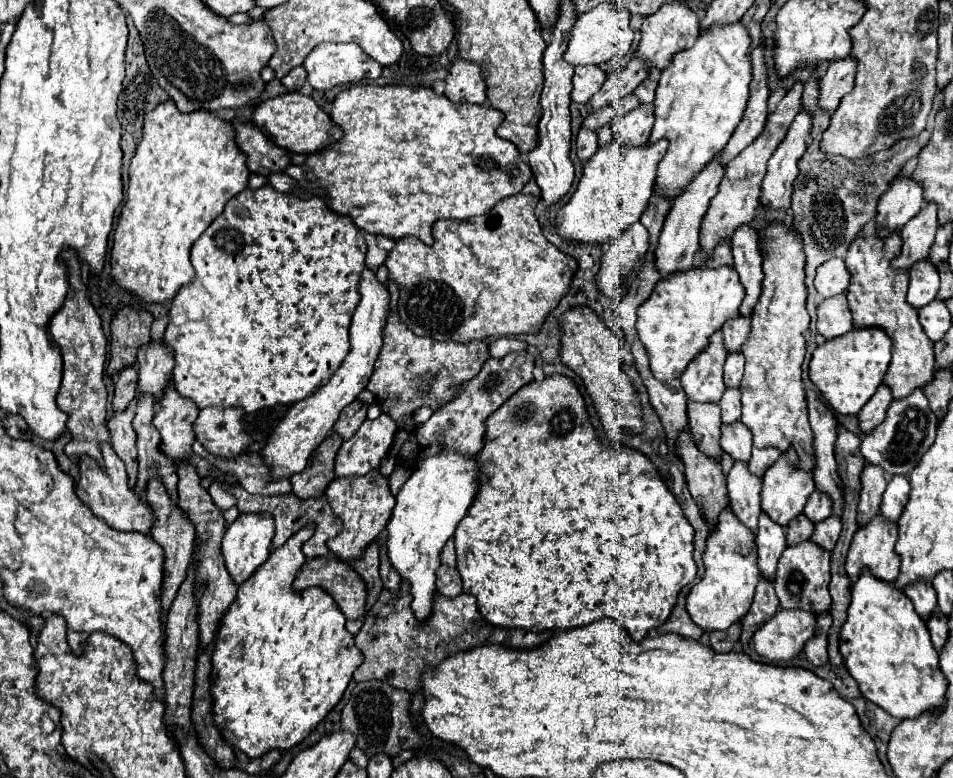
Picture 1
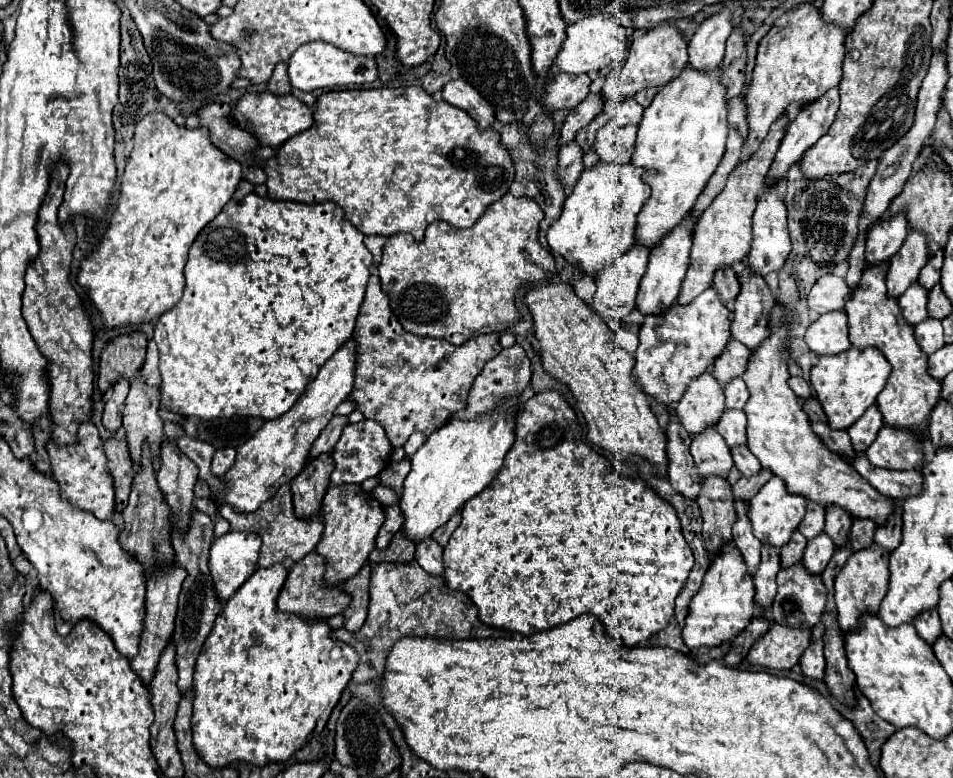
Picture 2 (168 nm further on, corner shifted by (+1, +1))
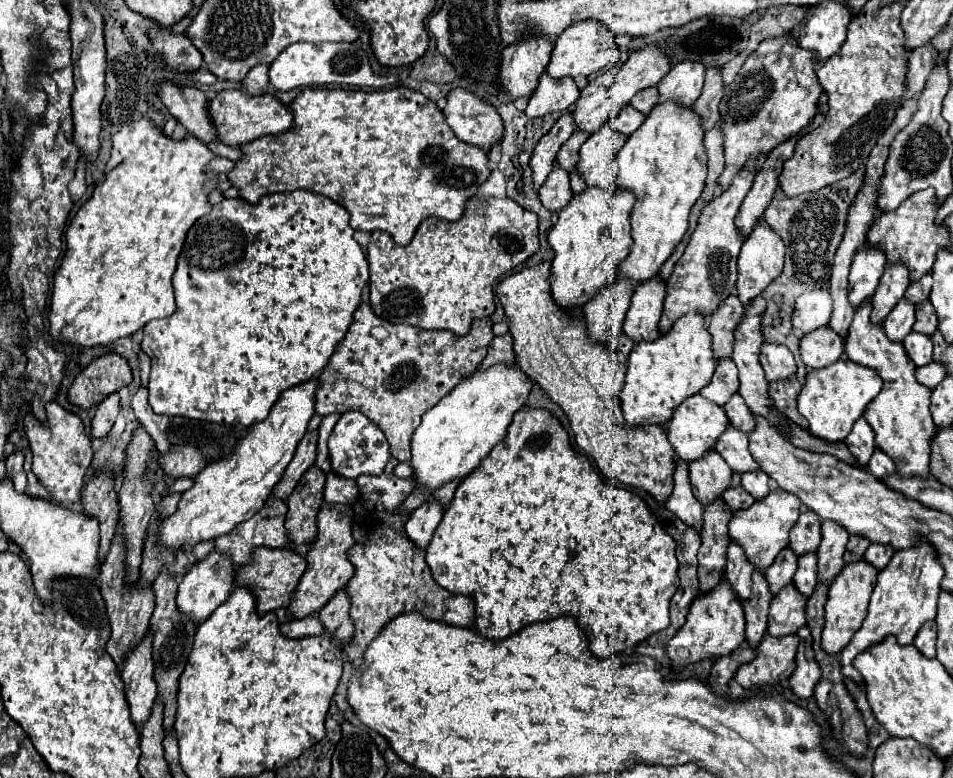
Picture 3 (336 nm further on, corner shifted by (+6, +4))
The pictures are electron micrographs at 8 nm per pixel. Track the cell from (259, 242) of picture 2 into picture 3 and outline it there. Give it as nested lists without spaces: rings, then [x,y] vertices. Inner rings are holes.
[[[310,190],[266,194],[260,198],[258,204],[250,204],[244,198],[226,198],[220,204],[216,204],[210,214],[202,216],[190,228],[184,248],[178,256],[178,268],[172,278],[174,294],[176,294],[174,314],[156,322],[148,322],[144,326],[144,340],[140,346],[152,360],[152,372],[150,372],[150,384],[148,384],[150,408],[156,414],[166,414],[166,416],[186,416],[192,420],[210,420],[216,424],[252,426],[268,416],[270,408],[274,406],[274,402],[286,388],[292,388],[296,384],[302,384],[320,376],[322,368],[328,364],[330,356],[334,354],[338,342],[344,338],[352,322],[352,314],[362,300],[360,298],[362,288],[368,282],[368,260],[362,246],[354,240],[354,230],[350,228],[348,220],[350,216],[346,208]]]

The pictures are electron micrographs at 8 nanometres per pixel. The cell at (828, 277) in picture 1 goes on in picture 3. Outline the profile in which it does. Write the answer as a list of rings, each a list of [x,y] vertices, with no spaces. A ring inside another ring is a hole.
[[[828,286],[808,290],[796,300],[792,324],[798,330],[798,334],[808,334],[828,324],[830,314],[832,314],[832,296],[828,292]]]

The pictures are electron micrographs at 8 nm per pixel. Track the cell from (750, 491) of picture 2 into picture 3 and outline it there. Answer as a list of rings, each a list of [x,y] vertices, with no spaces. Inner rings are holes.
[[[742,486],[724,490],[724,492],[722,492],[722,498],[724,498],[724,502],[726,502],[732,510],[748,508],[748,506],[752,506],[752,504],[754,504],[752,496],[748,496],[748,492],[744,492],[744,488],[742,488]]]

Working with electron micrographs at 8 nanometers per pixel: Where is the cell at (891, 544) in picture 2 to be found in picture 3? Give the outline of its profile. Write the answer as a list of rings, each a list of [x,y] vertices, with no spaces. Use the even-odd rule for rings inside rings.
[[[872,544],[872,546],[866,550],[864,560],[870,562],[870,564],[874,564],[878,570],[882,570],[882,568],[890,562],[892,554],[894,554],[894,548],[888,548],[886,544]]]

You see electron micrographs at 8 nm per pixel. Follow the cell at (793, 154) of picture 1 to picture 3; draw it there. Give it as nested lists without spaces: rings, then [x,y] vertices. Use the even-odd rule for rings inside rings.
[[[760,218],[756,222],[756,228],[746,238],[744,248],[740,252],[740,258],[738,258],[736,292],[738,292],[738,298],[742,300],[742,304],[748,304],[756,296],[760,296],[764,292],[764,288],[782,272],[784,256],[786,256],[784,240],[780,240],[780,236],[776,236],[776,232],[772,232],[772,228],[768,228],[768,222],[764,218]]]

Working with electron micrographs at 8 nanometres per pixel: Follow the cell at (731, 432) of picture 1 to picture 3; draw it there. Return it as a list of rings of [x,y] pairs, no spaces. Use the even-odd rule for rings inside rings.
[[[760,468],[756,472],[742,472],[742,488],[746,492],[750,492],[756,500],[760,500],[760,498],[764,498],[768,494],[768,490],[770,490],[768,480],[770,478]]]

